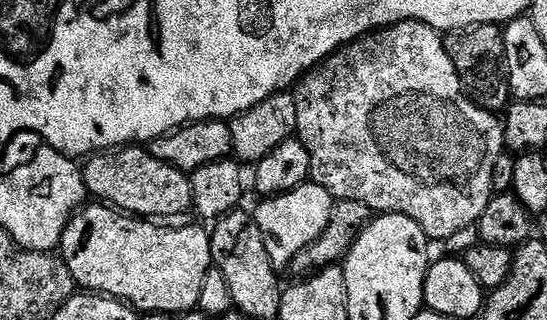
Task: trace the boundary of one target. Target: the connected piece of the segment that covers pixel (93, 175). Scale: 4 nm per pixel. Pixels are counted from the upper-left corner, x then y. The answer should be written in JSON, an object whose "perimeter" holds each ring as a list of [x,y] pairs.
{"perimeter":[[[138,144],[87,157],[82,179],[91,199],[147,220],[178,220],[181,214],[189,215],[194,205],[190,175],[156,160],[149,149]]]}

